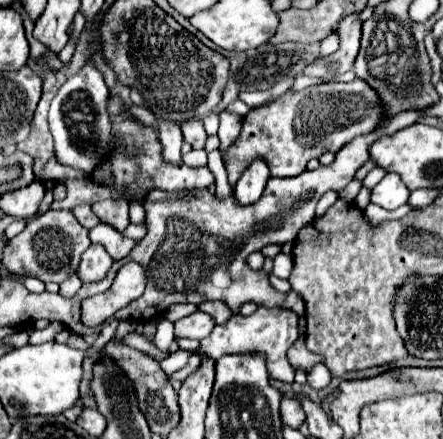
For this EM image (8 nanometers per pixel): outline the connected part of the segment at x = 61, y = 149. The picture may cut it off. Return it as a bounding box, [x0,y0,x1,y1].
[48,58,112,174]

